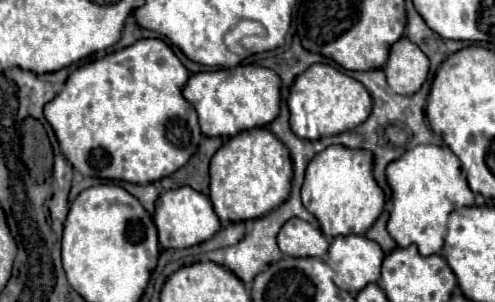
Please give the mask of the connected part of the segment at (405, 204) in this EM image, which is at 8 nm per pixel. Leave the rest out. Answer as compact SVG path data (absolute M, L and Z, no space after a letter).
M419 145L407 151L403 159L387 167L387 181L393 189L393 209L389 215L387 229L399 247L415 243L421 255L435 255L443 247L447 217L455 207L475 203L475 195L467 185L465 173L459 159L449 147Z

